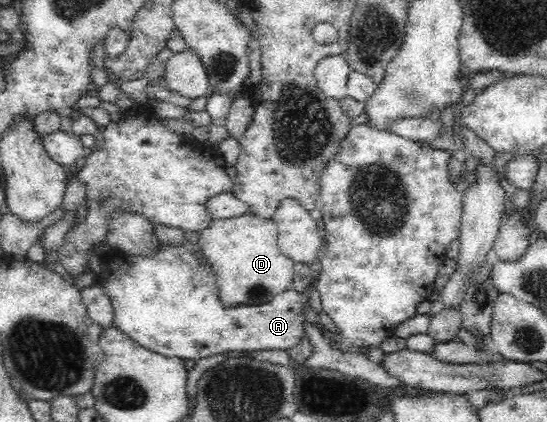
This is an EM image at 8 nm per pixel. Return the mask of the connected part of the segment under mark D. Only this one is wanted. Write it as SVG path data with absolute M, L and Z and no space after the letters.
M249 213L228 219L212 220L205 230L198 233L200 249L207 257L207 264L211 267L211 273L219 291L219 299L224 306L263 306L276 294L285 292L292 286L294 264L287 255L282 253L277 239L278 226L275 221Z

